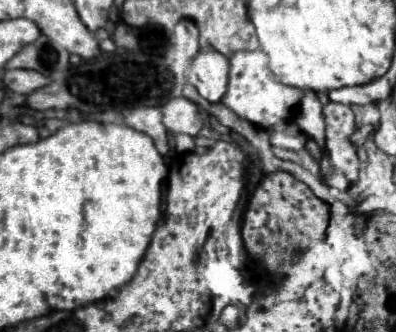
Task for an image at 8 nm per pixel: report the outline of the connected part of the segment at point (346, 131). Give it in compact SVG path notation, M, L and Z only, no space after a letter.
M329 102L323 108L323 116L327 124L329 154L325 154L321 160L321 176L329 186L347 188L347 184L343 184L341 178L351 174L353 170L351 162L355 162L357 166L355 148L349 142L349 136L355 130L355 116L351 106L335 104L335 102Z

